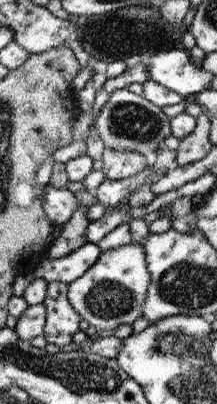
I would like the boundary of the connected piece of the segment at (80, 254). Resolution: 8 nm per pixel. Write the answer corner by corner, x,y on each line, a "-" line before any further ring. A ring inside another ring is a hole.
84,243
63,257
53,260
43,259
31,272
32,278
39,278
59,283
71,283
78,279
99,257
99,246
95,243

